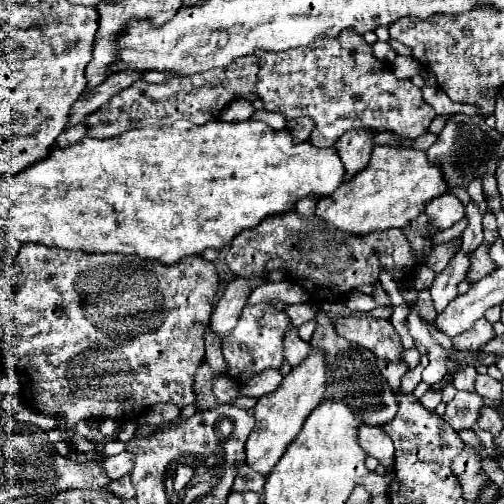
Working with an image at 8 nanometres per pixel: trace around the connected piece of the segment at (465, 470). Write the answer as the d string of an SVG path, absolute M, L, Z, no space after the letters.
M465 446L463 452L451 462L451 472L461 484L465 500L479 500L481 490L489 484L489 476L483 472L481 460L483 456L475 448Z

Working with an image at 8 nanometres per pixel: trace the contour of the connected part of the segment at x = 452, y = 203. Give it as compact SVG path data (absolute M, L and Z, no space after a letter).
M447 192L443 196L429 200L425 212L431 224L435 224L439 230L445 230L445 228L451 228L455 222L459 222L465 216L465 206L461 204L457 196Z

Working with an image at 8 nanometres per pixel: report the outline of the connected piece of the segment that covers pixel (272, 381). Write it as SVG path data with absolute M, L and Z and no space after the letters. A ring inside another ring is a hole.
M263 370L247 382L249 394L251 396L269 394L269 392L273 392L273 388L277 388L277 384L281 384L281 380L283 380L283 376L279 374L279 370Z

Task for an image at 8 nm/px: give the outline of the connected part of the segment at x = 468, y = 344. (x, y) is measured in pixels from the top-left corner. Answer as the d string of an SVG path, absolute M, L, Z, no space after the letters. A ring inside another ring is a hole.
M481 318L479 322L475 322L475 326L459 336L453 338L453 348L455 350L481 350L489 340L493 340L495 330L493 326Z

